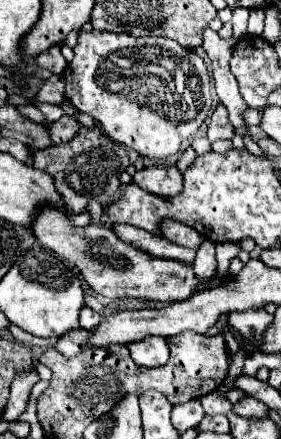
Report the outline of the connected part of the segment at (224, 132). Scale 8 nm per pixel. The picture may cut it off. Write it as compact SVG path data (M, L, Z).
M224 105L216 107L208 123L208 141L218 141L218 139L228 139L228 141L234 139L234 127L230 125L230 119L226 117Z

